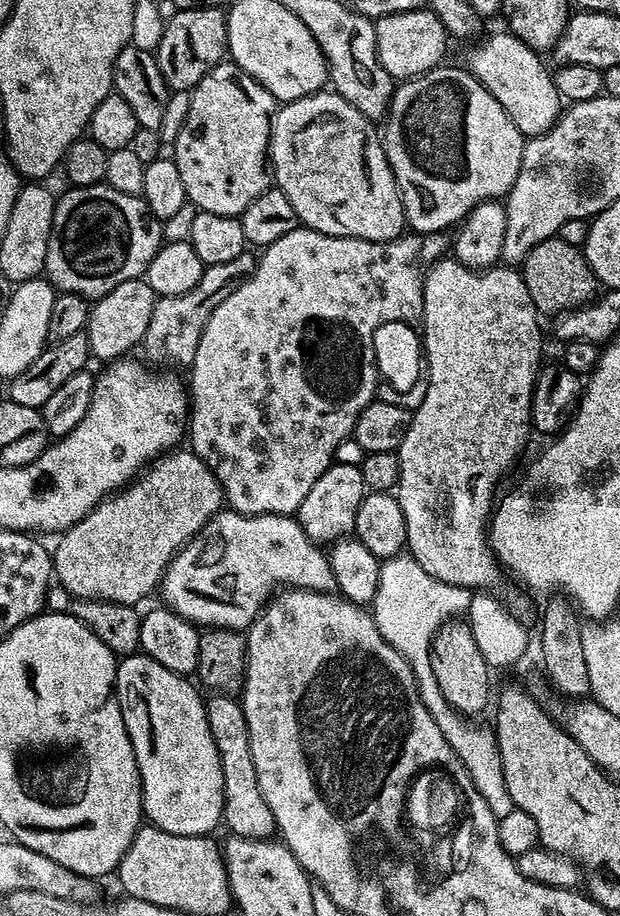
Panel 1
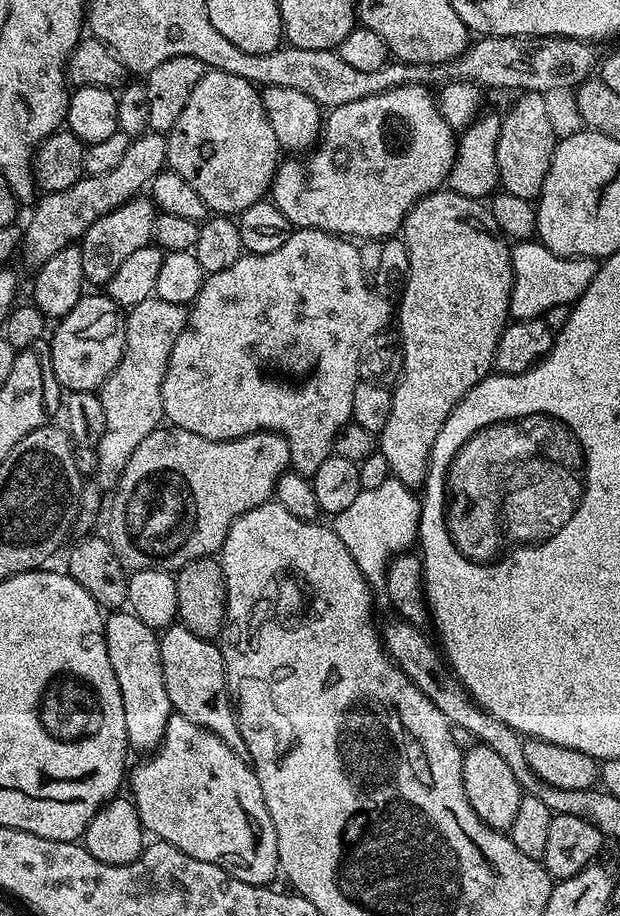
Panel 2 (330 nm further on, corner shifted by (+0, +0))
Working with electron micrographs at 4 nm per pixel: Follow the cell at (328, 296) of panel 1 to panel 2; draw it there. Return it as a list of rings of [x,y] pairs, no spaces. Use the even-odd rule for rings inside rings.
[[[296,228],[290,234],[290,238],[286,238],[286,242],[282,242],[282,246],[278,246],[278,250],[270,250],[270,254],[245,254],[238,258],[238,262],[234,262],[234,266],[230,266],[226,270],[218,270],[217,272],[205,275],[204,285],[195,300],[192,301],[188,308],[188,321],[186,322],[186,330],[182,330],[182,334],[178,334],[178,342],[174,342],[174,350],[170,350],[170,362],[168,369],[164,375],[162,382],[162,406],[164,407],[164,420],[173,428],[181,428],[182,430],[190,430],[190,434],[202,434],[202,438],[210,438],[211,440],[237,440],[246,434],[254,434],[255,432],[279,432],[285,436],[290,446],[290,458],[292,459],[291,467],[297,472],[301,472],[303,476],[311,477],[318,470],[318,466],[322,466],[322,462],[326,462],[326,458],[333,455],[336,436],[344,429],[345,424],[352,419],[352,403],[354,402],[354,386],[361,379],[360,357],[365,355],[366,349],[371,344],[374,337],[381,335],[385,331],[384,328],[388,323],[394,320],[394,292],[388,289],[388,268],[384,265],[384,252],[380,249],[381,245],[376,242],[357,242],[355,239],[347,236],[338,236],[334,232],[323,232],[317,228]]]

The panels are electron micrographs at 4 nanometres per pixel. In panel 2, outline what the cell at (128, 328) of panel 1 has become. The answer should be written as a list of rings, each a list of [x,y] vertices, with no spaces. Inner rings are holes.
[[[85,294],[70,310],[70,314],[59,317],[56,333],[51,333],[54,378],[58,378],[61,389],[70,392],[96,392],[110,378],[118,366],[124,349],[125,313],[121,305],[115,304],[106,294]]]

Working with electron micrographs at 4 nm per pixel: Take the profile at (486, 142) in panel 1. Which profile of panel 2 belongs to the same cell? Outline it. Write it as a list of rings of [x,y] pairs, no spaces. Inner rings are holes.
[[[407,84],[398,86],[394,90],[386,90],[382,94],[374,94],[370,98],[358,98],[358,102],[346,102],[346,106],[338,106],[327,113],[322,124],[322,135],[318,143],[311,149],[308,161],[304,158],[284,158],[276,165],[276,177],[272,180],[270,189],[270,200],[286,214],[286,218],[296,228],[317,228],[323,232],[334,232],[338,236],[359,238],[364,242],[380,242],[383,236],[392,236],[404,227],[404,220],[408,217],[408,211],[431,192],[437,191],[447,181],[452,163],[456,157],[456,146],[458,143],[457,133],[448,125],[446,118],[436,105],[436,96],[428,93],[429,89],[423,84]]]

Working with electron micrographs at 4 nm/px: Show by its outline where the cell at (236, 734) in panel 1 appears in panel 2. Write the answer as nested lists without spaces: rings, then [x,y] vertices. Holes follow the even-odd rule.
[[[179,622],[159,633],[162,678],[166,694],[172,703],[173,713],[190,718],[199,728],[214,734],[236,756],[247,757],[248,747],[236,721],[236,710],[232,697],[228,695],[228,675],[224,673],[224,656],[219,643],[204,640]]]

